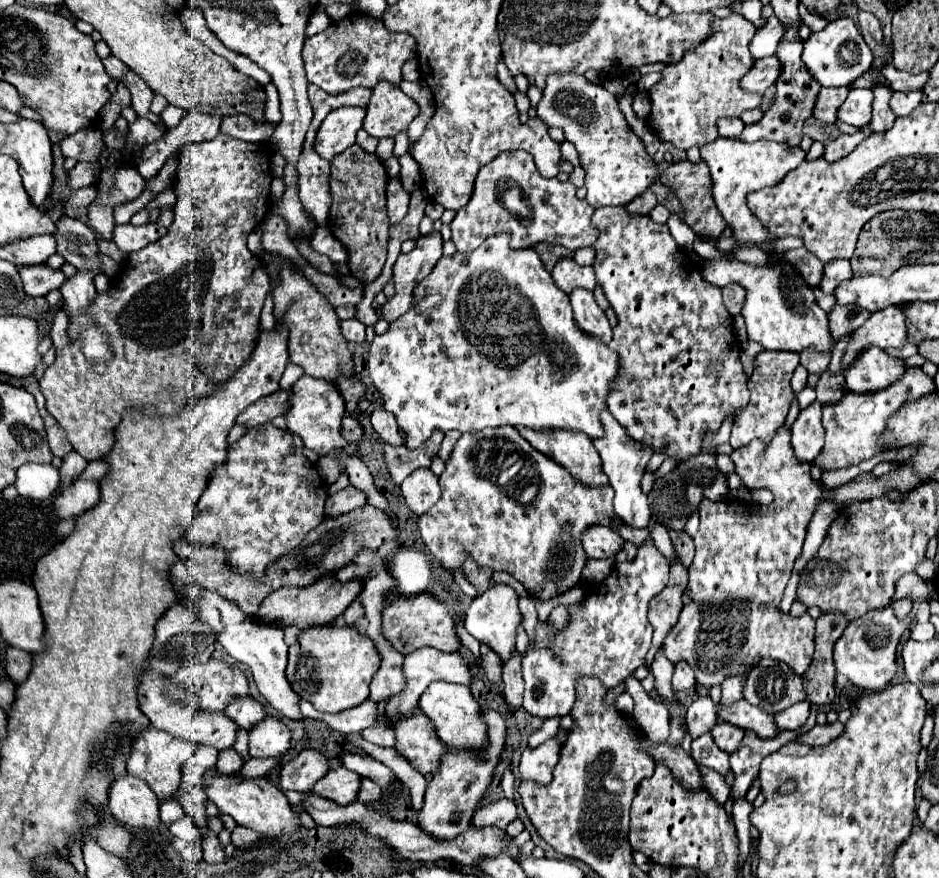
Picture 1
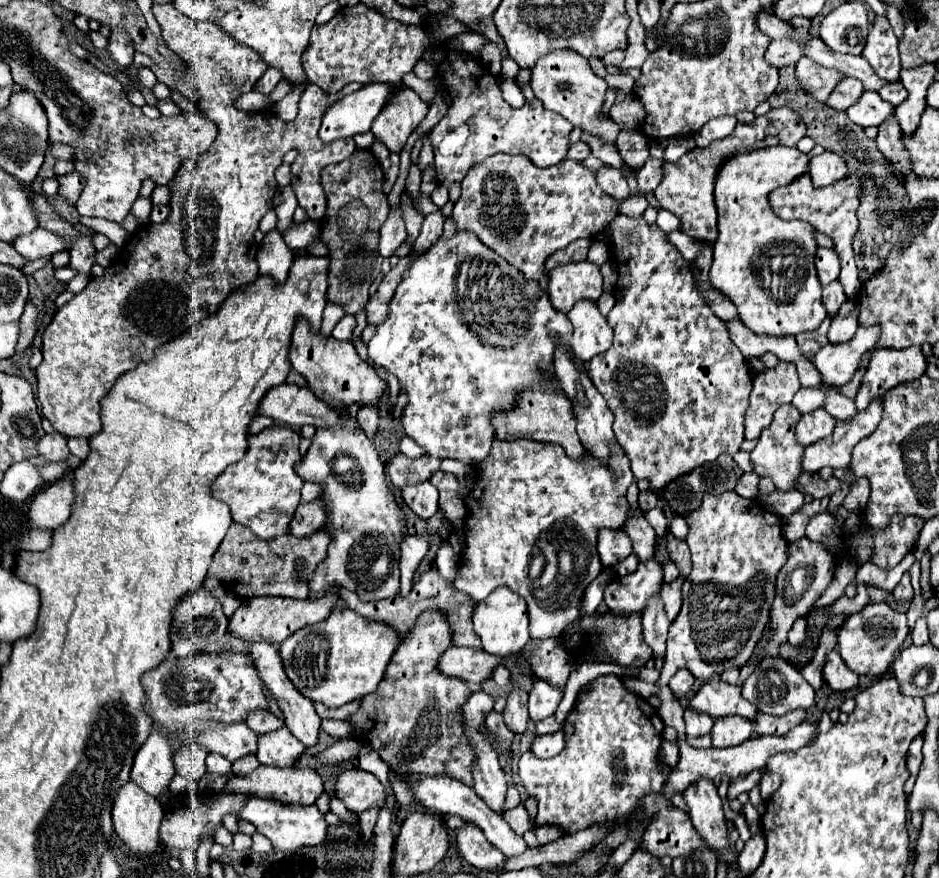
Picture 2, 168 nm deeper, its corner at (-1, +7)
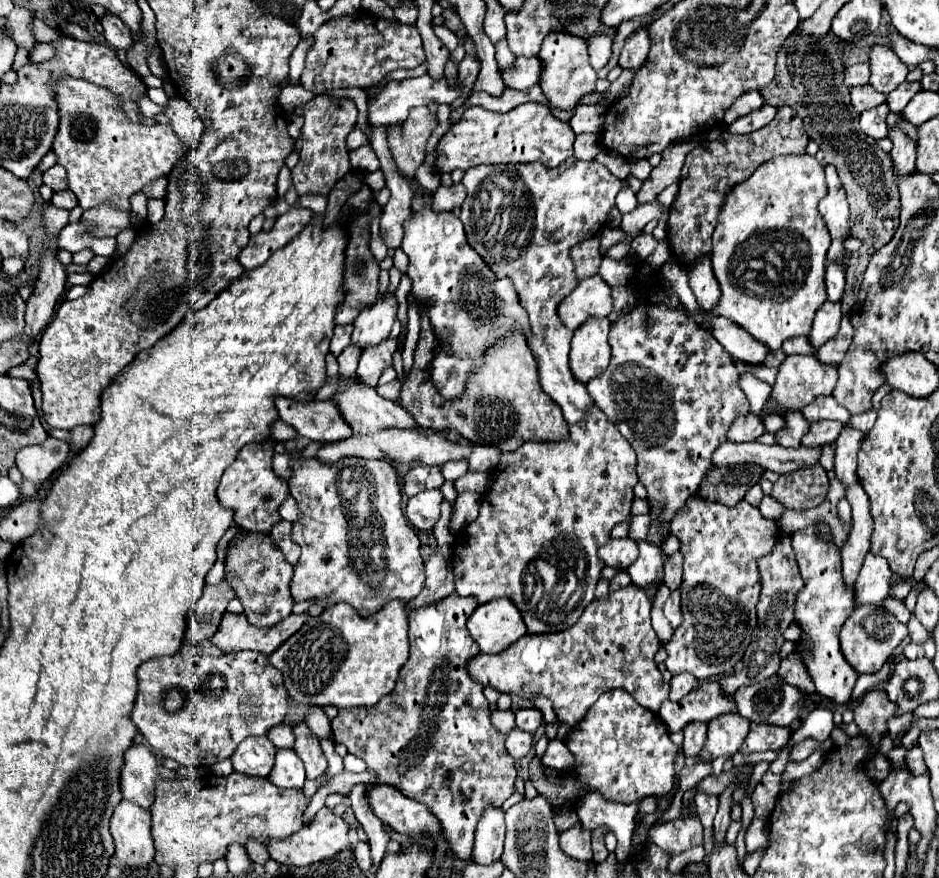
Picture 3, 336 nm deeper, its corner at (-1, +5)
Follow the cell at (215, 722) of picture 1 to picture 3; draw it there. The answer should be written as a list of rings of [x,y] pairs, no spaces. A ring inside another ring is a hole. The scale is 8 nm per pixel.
[[[267,736],[261,738],[245,738],[241,746],[231,756],[233,768],[247,776],[267,776],[273,768],[277,748],[269,742]]]

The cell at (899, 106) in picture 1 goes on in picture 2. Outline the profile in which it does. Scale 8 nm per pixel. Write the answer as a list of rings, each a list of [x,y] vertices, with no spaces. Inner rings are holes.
[[[893,82],[893,84],[883,86],[883,88],[879,90],[879,94],[881,94],[881,98],[883,98],[883,100],[891,102],[893,106],[899,106],[899,104],[901,104],[901,102],[905,102],[905,100],[907,100],[907,96],[909,96],[909,92],[901,86],[901,82]]]

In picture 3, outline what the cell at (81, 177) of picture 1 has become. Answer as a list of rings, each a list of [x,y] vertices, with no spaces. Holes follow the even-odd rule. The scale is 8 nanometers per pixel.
[[[61,190],[61,192],[53,192],[51,204],[57,208],[65,208],[65,210],[73,210],[77,206],[77,198],[73,198],[71,190]]]

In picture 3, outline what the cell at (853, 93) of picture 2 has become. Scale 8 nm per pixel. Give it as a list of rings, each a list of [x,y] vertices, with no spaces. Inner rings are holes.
[[[865,84],[865,86],[851,88],[851,102],[857,112],[865,112],[865,110],[871,110],[871,108],[883,104],[885,96],[879,94],[877,90],[873,90],[869,84]]]

